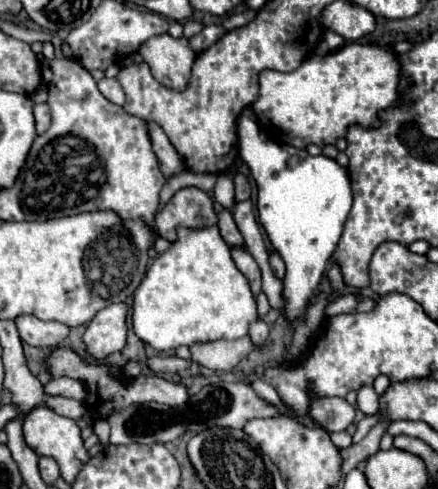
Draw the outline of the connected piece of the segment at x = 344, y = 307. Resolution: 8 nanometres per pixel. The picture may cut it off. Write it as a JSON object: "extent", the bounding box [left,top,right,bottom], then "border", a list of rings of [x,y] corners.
{"extent":[325,294,359,316],"border":[[[345,294],[341,298],[337,298],[335,302],[329,302],[325,308],[327,316],[335,316],[335,314],[351,314],[355,312],[359,304],[359,294]]]}

